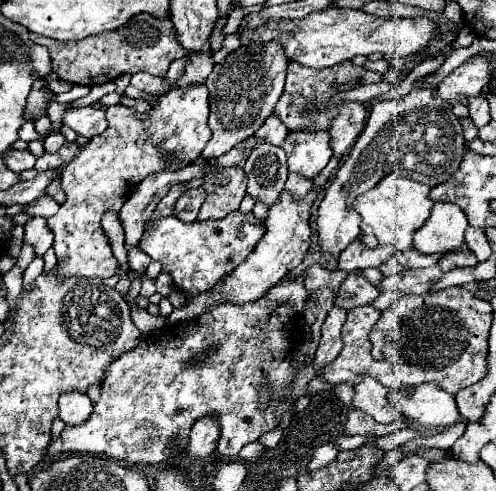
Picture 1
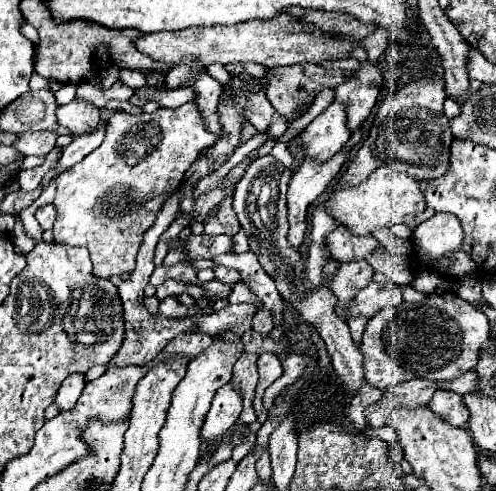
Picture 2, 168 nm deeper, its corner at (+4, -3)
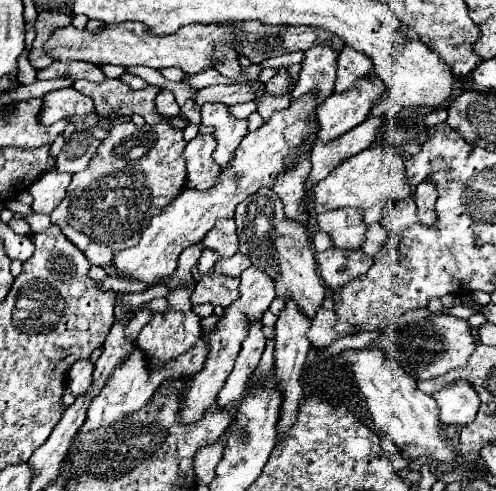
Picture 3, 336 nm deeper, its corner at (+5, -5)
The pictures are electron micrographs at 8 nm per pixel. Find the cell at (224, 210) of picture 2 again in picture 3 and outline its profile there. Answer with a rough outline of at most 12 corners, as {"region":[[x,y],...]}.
{"region":[[218,220],[202,242],[222,258],[238,252],[234,220]]}

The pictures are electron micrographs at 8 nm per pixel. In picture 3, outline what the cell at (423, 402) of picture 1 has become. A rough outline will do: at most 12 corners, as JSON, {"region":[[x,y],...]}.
{"region":[[456,380],[434,398],[440,422],[470,424],[480,398],[468,380]]}

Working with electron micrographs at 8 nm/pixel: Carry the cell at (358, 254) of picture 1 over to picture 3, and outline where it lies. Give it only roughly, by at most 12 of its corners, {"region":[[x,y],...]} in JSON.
{"region":[[358,208],[318,216],[338,248],[360,248],[366,224]]}

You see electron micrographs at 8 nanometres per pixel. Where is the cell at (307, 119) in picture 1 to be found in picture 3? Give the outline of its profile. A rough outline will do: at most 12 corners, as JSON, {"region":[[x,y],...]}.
{"region":[[280,68],[270,82],[266,82],[266,92],[278,96],[288,90],[286,68]]}

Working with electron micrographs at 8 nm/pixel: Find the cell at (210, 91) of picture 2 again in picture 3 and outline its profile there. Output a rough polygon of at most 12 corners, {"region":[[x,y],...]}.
{"region":[[204,104],[202,124],[212,126],[216,164],[230,168],[238,144],[248,134],[226,104]]}

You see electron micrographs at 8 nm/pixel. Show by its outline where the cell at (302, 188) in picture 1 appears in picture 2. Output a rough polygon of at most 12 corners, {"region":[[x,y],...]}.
{"region":[[279,142],[271,154],[287,168],[293,168],[293,158],[287,152],[287,144]]}

